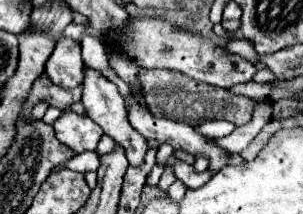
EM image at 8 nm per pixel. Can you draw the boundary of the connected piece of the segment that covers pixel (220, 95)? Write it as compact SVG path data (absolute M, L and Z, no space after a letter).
M142 69L138 73L138 77L140 77L140 85L142 85L142 97L144 97L150 113L156 117L164 117L164 119L172 119L172 121L180 121L180 123L188 123L188 125L198 125L198 123L212 121L212 119L226 119L234 125L246 125L252 119L254 109L258 107L258 101L254 101L250 97L236 95L230 89L220 89L220 87L212 87L212 85L194 81L192 77L188 77L180 71Z

